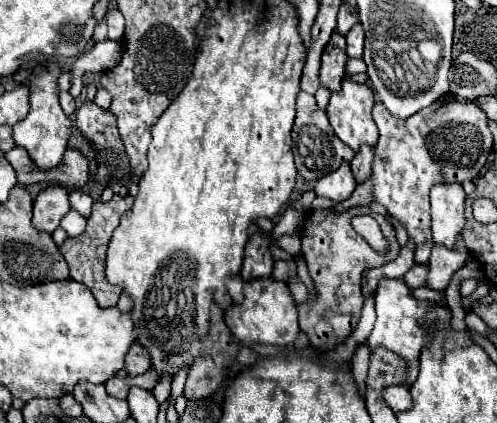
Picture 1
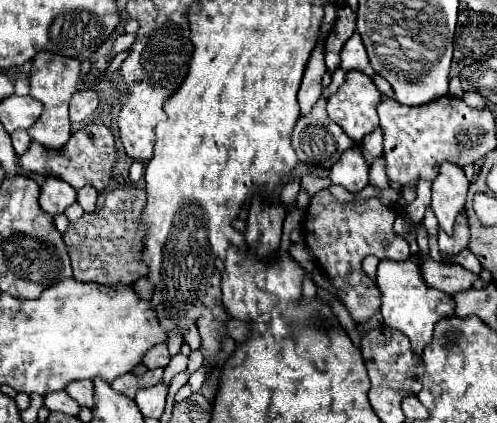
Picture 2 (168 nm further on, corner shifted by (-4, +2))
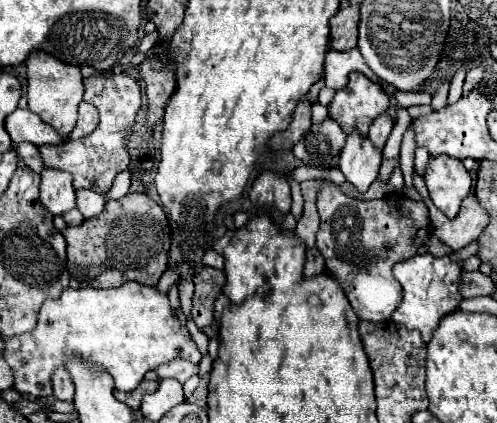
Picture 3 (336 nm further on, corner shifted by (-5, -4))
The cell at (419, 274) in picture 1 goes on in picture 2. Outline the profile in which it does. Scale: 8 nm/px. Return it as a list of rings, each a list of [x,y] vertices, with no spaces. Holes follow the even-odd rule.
[[[423,224],[417,226],[417,244],[423,260],[423,278],[431,288],[443,290],[447,294],[457,294],[457,292],[469,290],[473,282],[479,278],[479,274],[469,272],[455,262],[453,264],[435,262],[427,252],[427,230]]]

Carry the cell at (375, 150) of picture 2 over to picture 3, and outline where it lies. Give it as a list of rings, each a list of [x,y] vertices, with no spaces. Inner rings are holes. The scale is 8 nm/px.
[[[382,114],[382,116],[378,116],[378,118],[372,122],[368,138],[372,140],[372,144],[374,144],[378,150],[384,148],[384,144],[386,144],[386,140],[388,140],[388,134],[390,134],[392,126],[394,126],[394,120],[392,120],[388,114]]]

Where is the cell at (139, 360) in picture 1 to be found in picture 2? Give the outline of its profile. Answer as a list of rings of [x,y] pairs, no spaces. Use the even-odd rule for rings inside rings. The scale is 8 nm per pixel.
[[[155,346],[151,348],[145,358],[143,358],[143,364],[149,368],[149,370],[155,370],[155,368],[167,368],[171,356],[167,352],[167,346]]]

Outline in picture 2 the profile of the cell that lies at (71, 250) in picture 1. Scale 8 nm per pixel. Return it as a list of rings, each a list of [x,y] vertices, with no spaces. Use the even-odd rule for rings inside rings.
[[[119,188],[99,194],[97,208],[91,214],[83,214],[77,222],[71,222],[63,240],[69,250],[73,278],[95,284],[135,284],[139,278],[147,276],[149,268],[141,260],[143,254],[143,222],[141,212],[145,208],[147,196],[141,188]]]

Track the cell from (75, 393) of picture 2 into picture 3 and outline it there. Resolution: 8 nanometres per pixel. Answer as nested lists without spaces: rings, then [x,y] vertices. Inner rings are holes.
[[[58,368],[52,376],[52,386],[54,386],[54,398],[72,402],[74,400],[74,384],[72,378],[68,376],[66,368]]]

